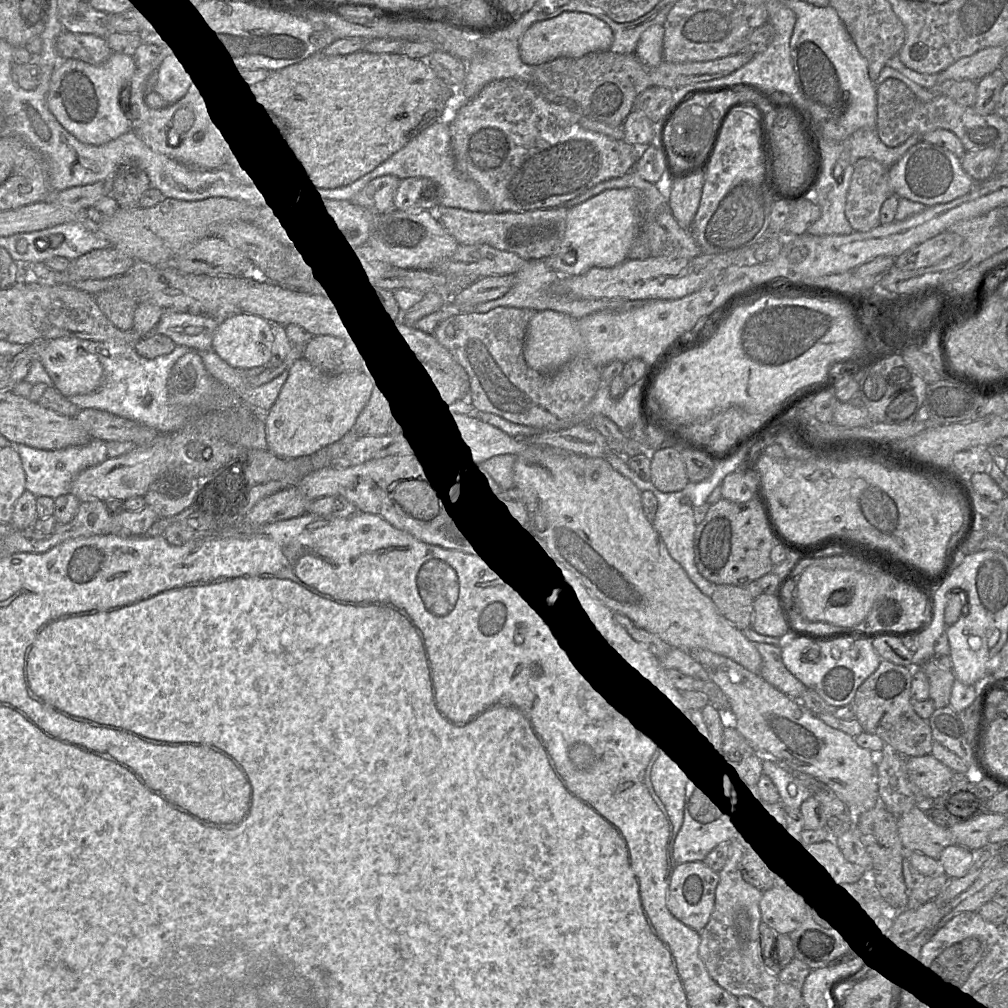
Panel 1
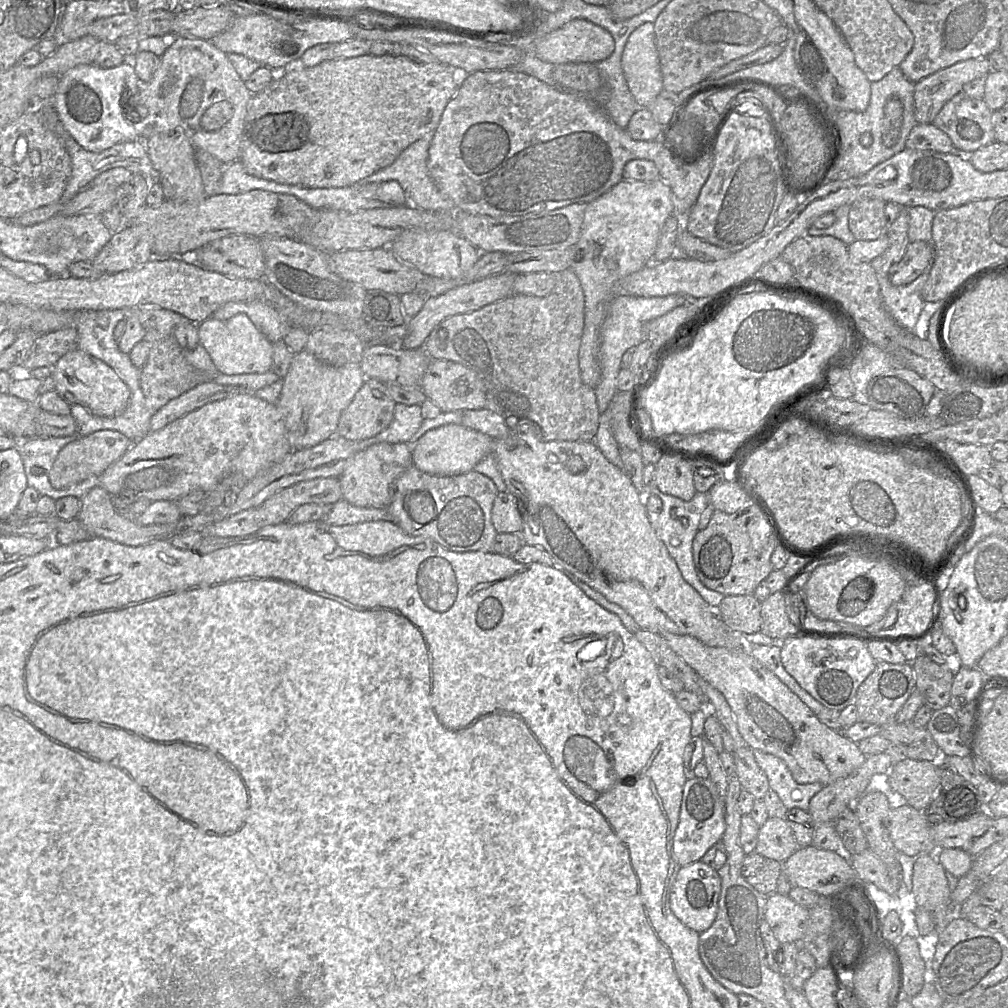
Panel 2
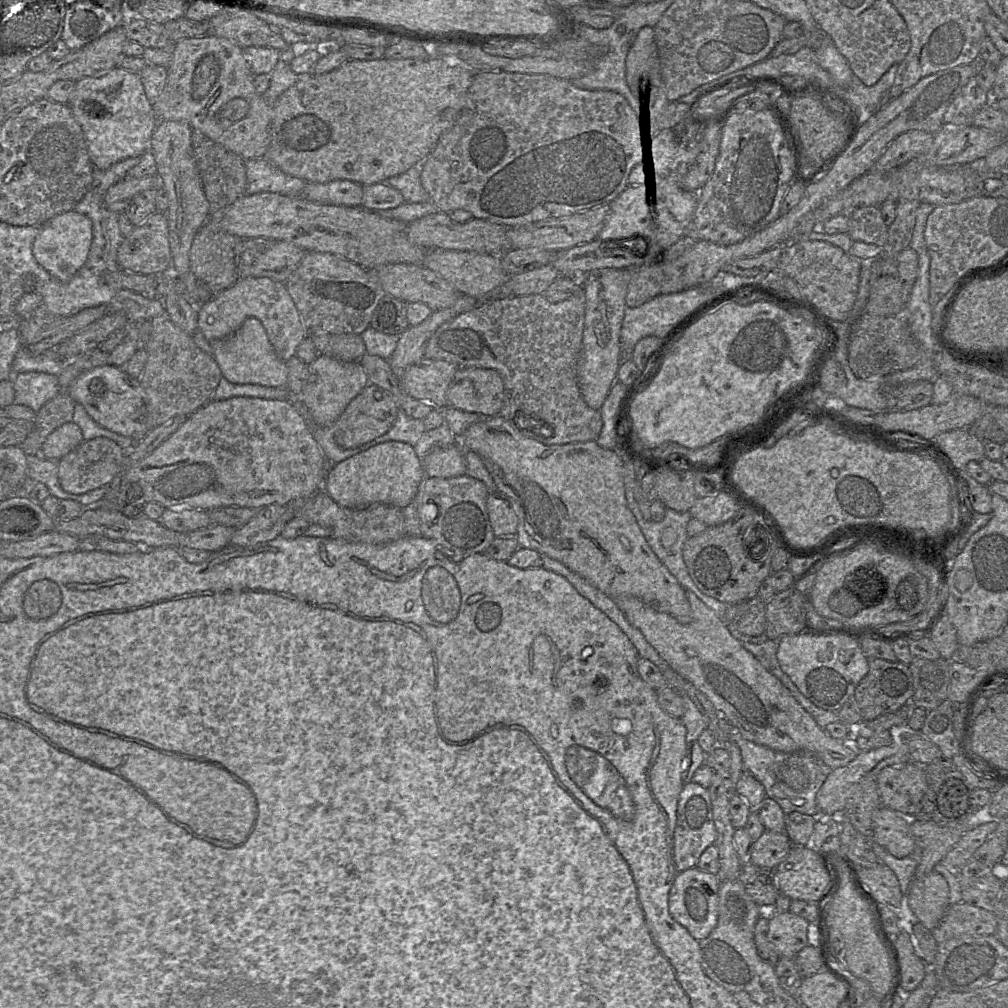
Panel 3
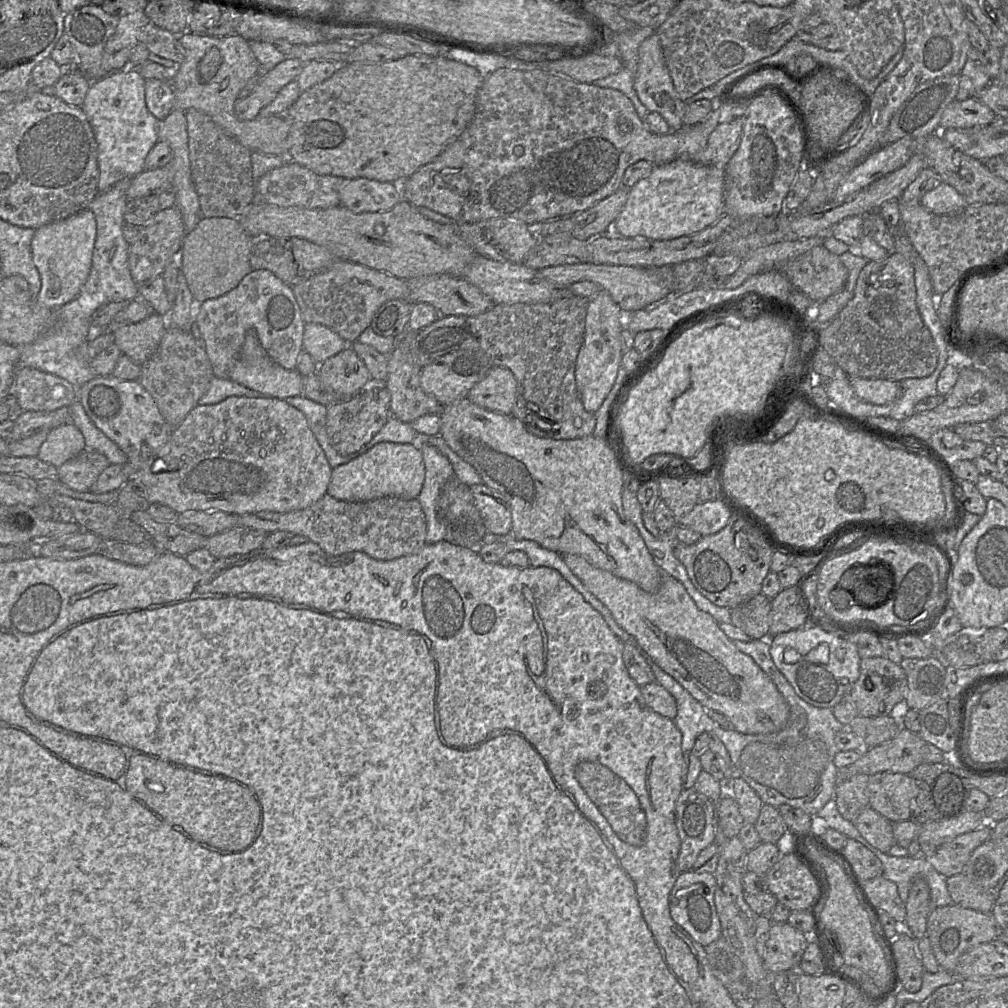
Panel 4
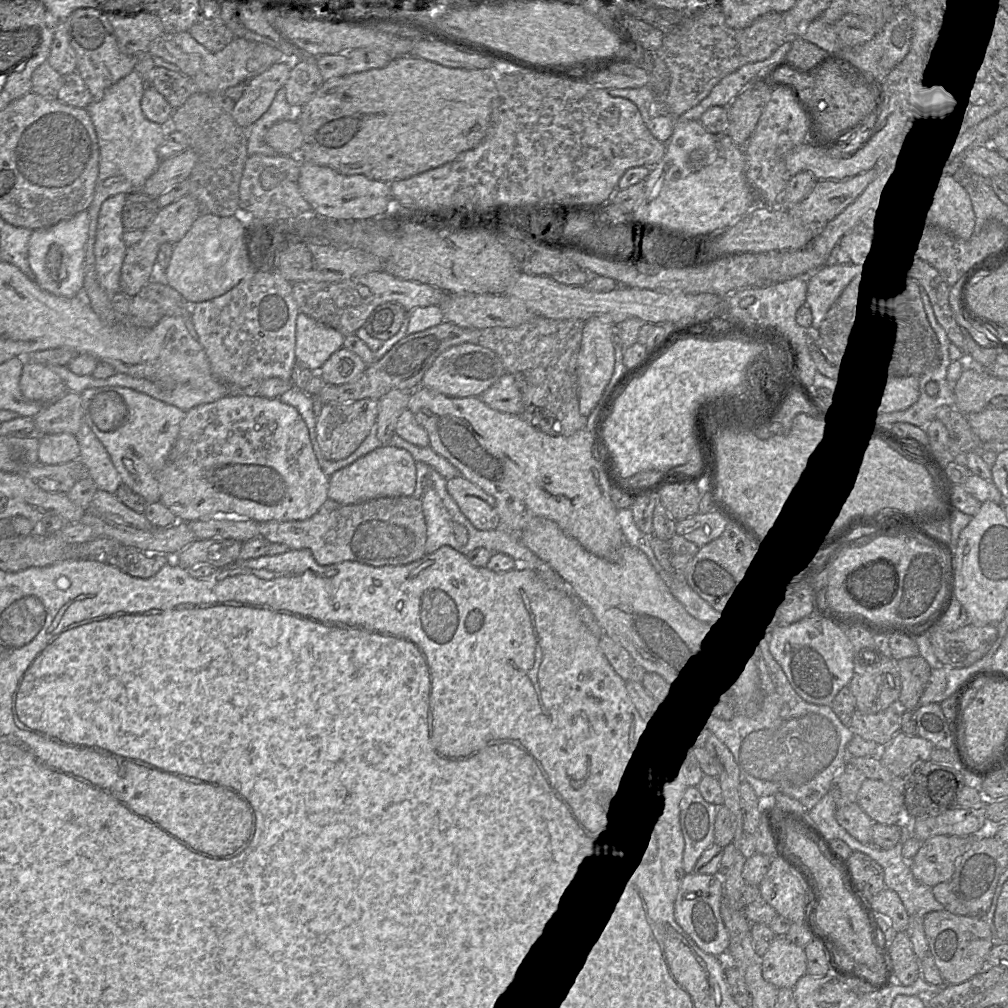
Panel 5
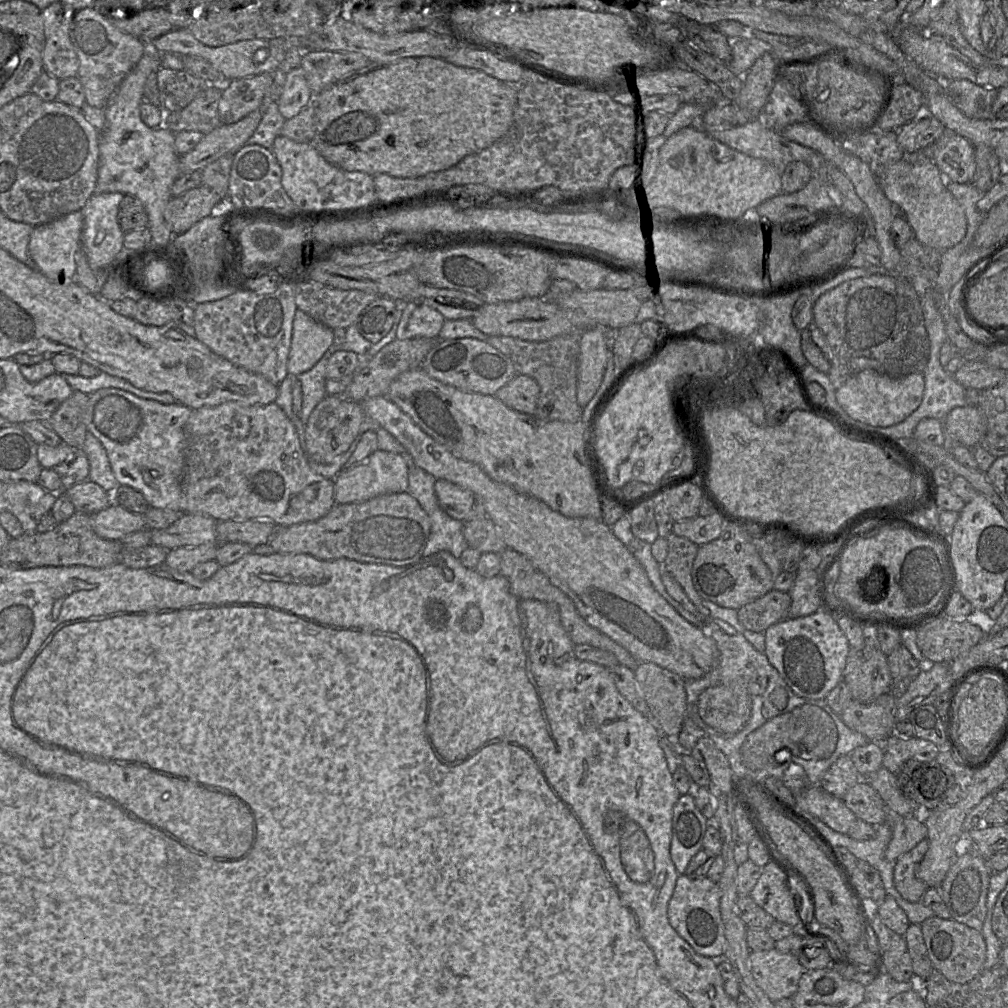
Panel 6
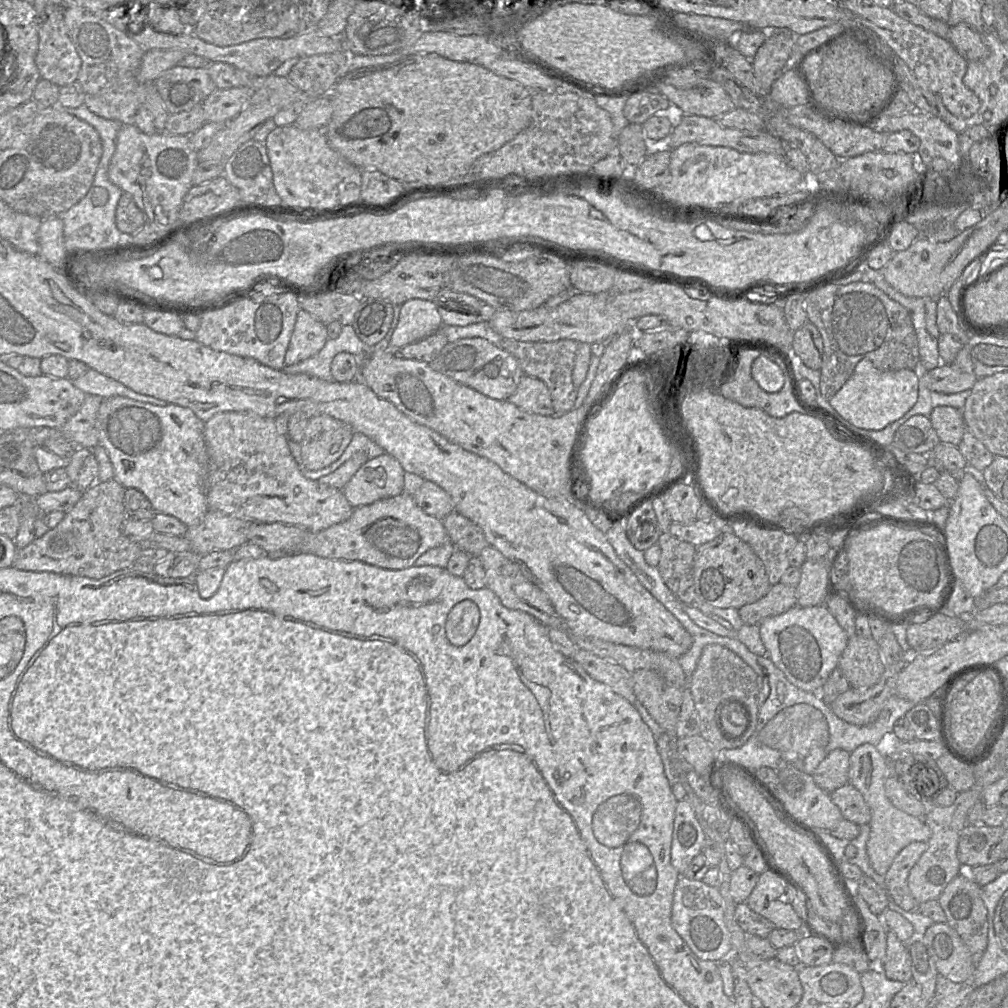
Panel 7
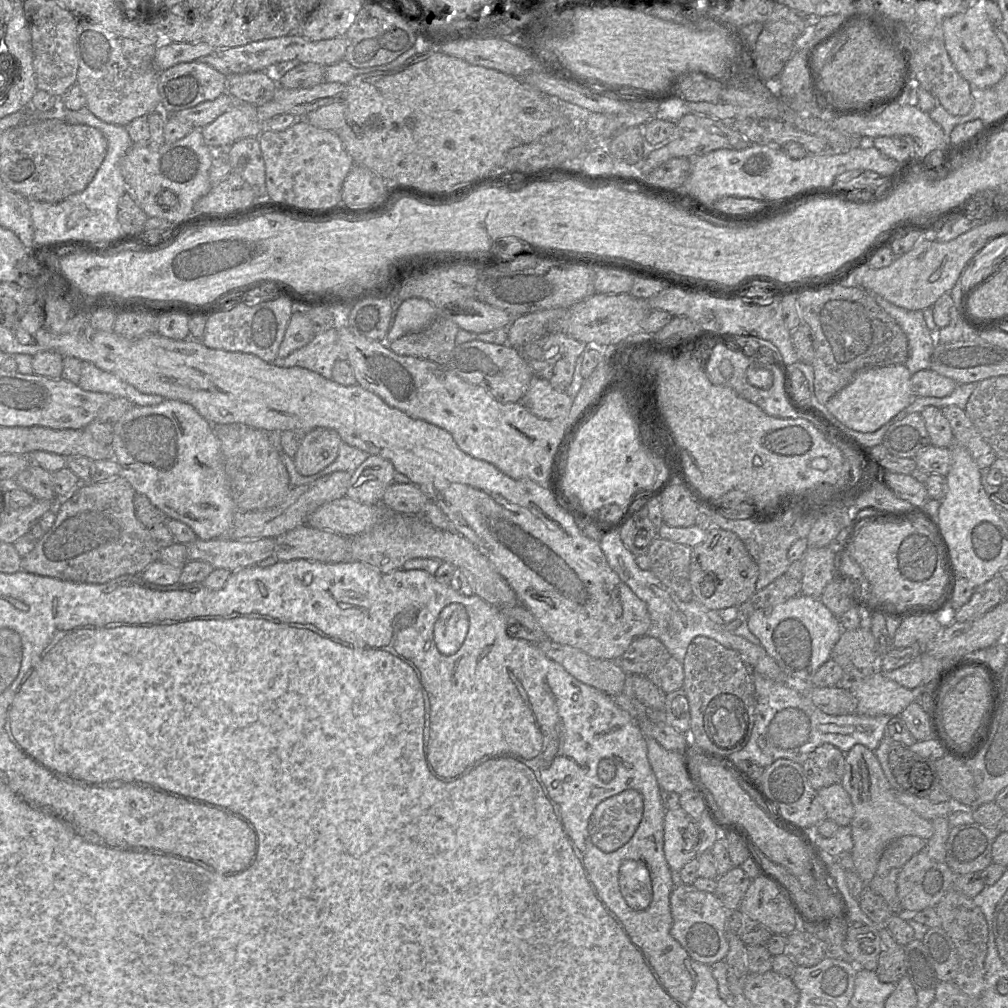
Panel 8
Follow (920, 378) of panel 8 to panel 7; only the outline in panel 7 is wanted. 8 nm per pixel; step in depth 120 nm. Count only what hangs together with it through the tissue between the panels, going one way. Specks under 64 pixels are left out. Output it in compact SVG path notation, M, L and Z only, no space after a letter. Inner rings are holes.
M941 364L926 372L926 386L935 392L955 394L972 389L978 378L952 364Z

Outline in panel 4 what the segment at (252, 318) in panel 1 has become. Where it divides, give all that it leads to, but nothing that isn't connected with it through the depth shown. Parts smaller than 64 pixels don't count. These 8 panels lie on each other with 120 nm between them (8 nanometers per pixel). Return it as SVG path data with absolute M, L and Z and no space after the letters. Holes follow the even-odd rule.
M250 328L245 334L244 344L235 361L229 379L247 388L258 391L266 396L286 399L290 396L299 396L303 393L302 375L295 369L287 370L274 362L262 347L257 332Z

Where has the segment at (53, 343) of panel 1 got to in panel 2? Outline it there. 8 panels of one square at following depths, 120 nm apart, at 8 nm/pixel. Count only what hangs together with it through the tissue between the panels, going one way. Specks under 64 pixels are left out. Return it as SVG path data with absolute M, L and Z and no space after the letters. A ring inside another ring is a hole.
M73 349L63 355L51 368L55 391L70 405L80 405L92 414L112 418L123 413L130 390L117 373L105 362L80 350Z

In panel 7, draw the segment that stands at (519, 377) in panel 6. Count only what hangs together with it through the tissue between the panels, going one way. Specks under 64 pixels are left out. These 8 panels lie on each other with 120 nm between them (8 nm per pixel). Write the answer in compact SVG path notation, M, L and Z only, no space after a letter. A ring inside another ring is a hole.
M524 374L516 391L507 400L528 413L556 415L547 385L536 377Z

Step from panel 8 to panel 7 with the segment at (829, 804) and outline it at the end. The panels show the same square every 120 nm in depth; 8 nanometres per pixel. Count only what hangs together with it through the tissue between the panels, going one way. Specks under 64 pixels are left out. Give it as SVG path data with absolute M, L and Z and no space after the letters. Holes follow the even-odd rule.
M847 783L830 794L831 800L840 809L843 818L856 824L869 824L871 812L861 792Z

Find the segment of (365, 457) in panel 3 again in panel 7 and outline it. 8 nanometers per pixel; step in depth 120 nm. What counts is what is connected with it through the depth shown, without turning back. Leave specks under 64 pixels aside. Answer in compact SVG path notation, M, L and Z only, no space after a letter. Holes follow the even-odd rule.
M385 452L368 459L342 492L353 508L393 497L404 491L404 472L400 462Z

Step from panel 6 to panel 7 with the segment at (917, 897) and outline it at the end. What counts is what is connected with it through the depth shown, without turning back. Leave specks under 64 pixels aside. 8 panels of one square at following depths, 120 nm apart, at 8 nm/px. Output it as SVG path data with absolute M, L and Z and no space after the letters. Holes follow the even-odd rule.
M922 841L908 844L898 853L884 875L889 896L905 911L918 909L919 904L908 886L908 876L911 868L919 860L927 846L928 842Z

